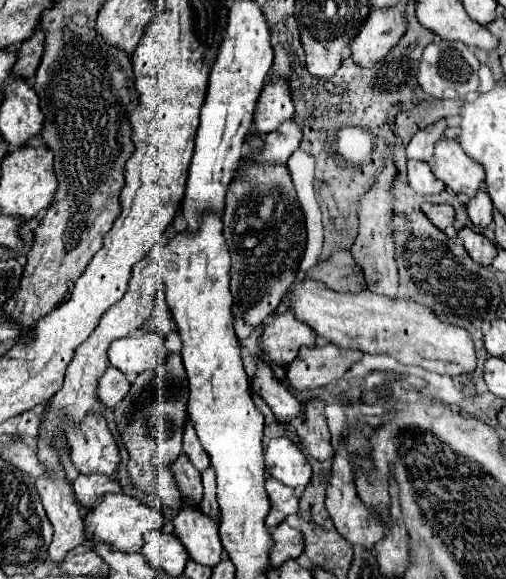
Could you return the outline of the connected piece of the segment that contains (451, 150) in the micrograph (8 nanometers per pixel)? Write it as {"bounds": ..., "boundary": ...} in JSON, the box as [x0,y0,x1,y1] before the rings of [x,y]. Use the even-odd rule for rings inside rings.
{"bounds":[431,139,485,197],"boundary":[[[441,139],[435,143],[435,155],[433,155],[433,163],[431,163],[431,169],[433,173],[437,175],[437,179],[441,179],[451,191],[455,191],[457,195],[463,193],[467,197],[473,197],[473,193],[479,189],[479,185],[483,183],[485,179],[485,173],[483,173],[483,167],[473,161],[463,149],[461,145],[455,141],[455,139]]]}

